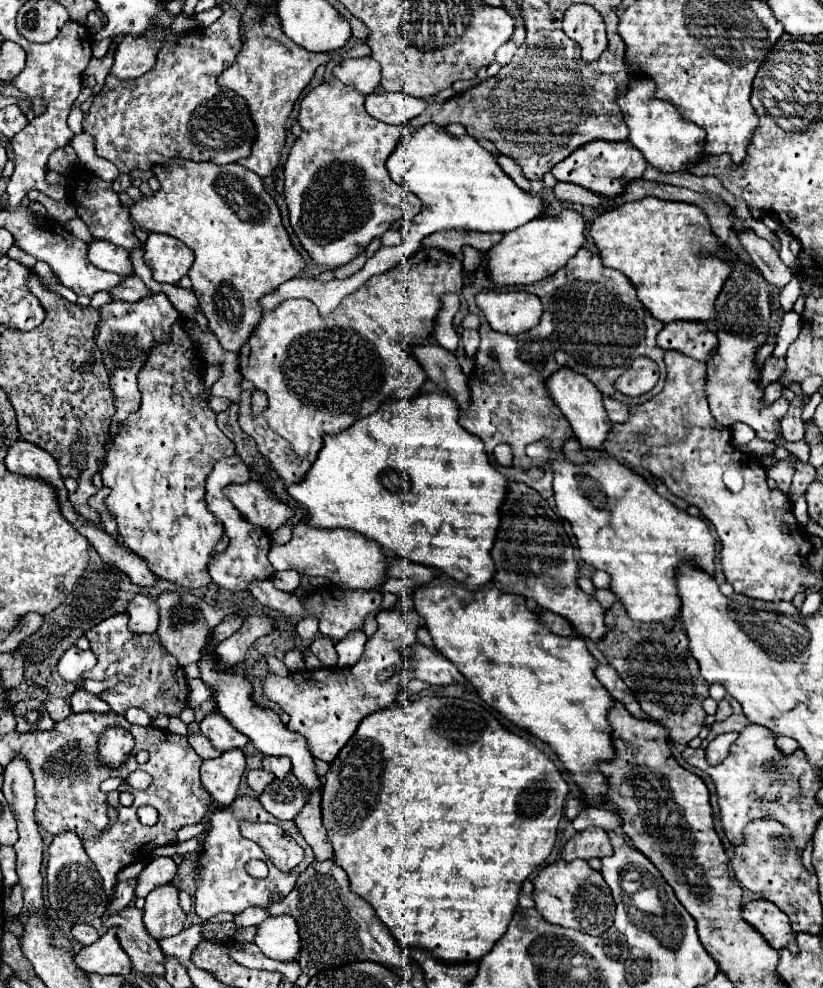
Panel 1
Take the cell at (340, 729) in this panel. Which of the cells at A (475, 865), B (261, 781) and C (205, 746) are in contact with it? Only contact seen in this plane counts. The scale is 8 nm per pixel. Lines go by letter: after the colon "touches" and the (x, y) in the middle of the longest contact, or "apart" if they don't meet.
A: touches (357, 729)
B: apart
C: apart

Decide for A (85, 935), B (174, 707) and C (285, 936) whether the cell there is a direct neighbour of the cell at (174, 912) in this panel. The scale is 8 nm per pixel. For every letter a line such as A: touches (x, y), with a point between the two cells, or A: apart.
A: apart
B: apart
C: apart

